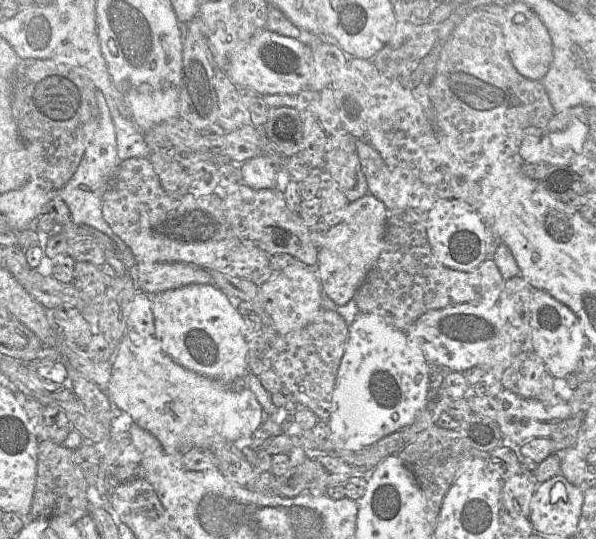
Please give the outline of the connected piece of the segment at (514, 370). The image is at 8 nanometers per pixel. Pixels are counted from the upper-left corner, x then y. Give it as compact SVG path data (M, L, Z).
M533 351L514 356L502 374L501 383L504 389L525 399L547 400L557 396L554 377Z

